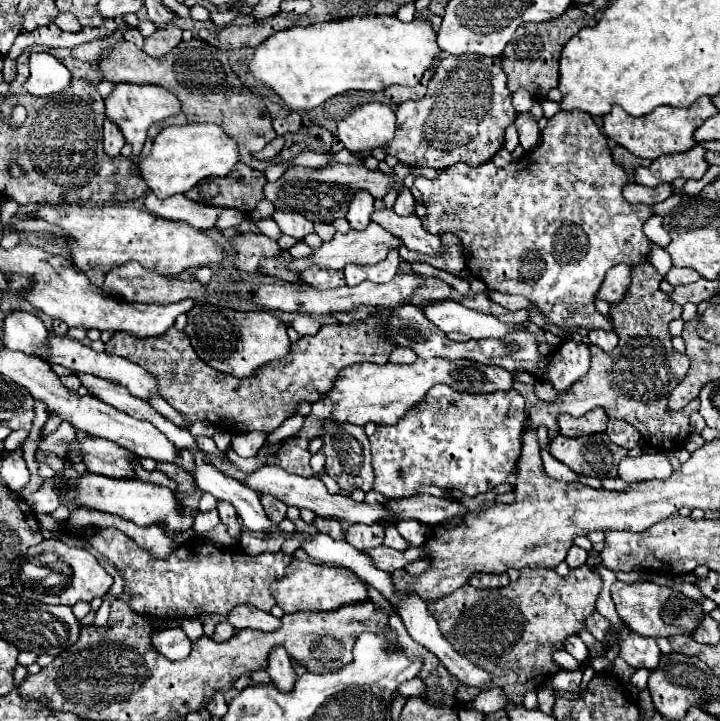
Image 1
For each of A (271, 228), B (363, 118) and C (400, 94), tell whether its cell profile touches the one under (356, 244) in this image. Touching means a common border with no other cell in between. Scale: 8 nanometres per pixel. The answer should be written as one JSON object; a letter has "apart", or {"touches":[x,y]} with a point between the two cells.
{"A":"apart","B":"apart","C":"apart"}

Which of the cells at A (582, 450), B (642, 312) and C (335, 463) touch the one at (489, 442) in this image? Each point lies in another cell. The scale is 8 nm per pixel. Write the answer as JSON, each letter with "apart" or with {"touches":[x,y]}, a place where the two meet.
{"A":"apart","B":{"touches":[526,416]},"C":{"touches":[371,462]}}

